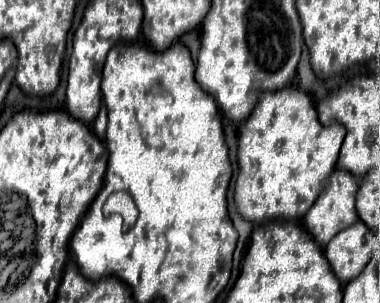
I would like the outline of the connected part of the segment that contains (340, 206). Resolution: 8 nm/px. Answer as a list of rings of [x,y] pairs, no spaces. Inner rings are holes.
[[[334,170],[316,202],[304,216],[306,230],[314,236],[314,240],[324,248],[336,232],[348,228],[358,220],[356,216],[356,190],[358,182],[346,170]]]

